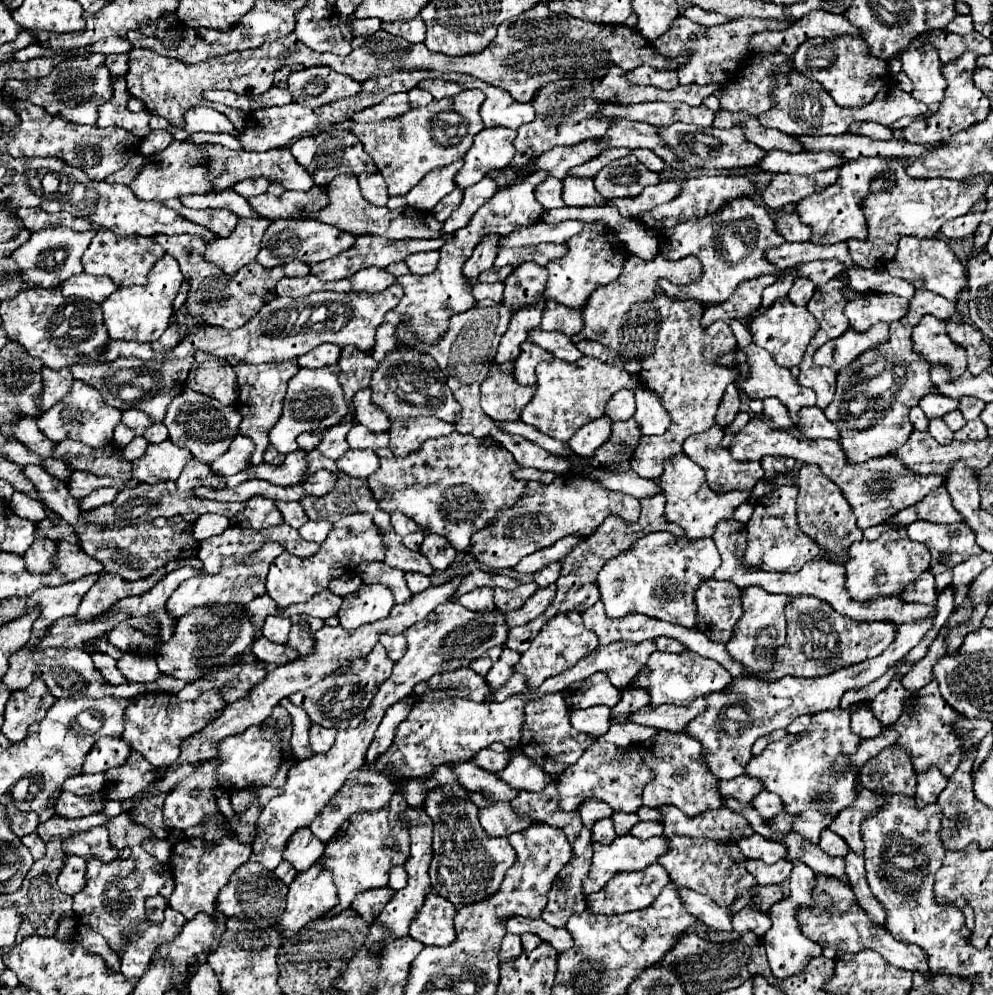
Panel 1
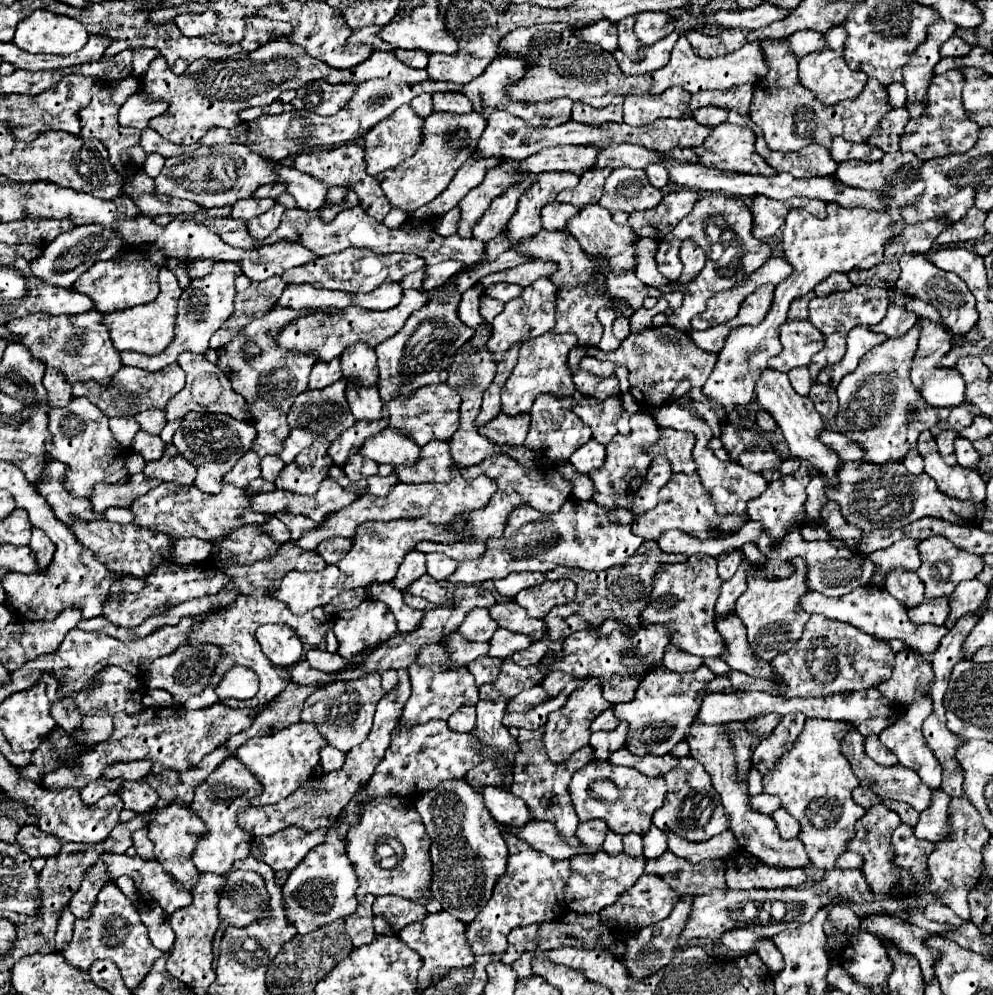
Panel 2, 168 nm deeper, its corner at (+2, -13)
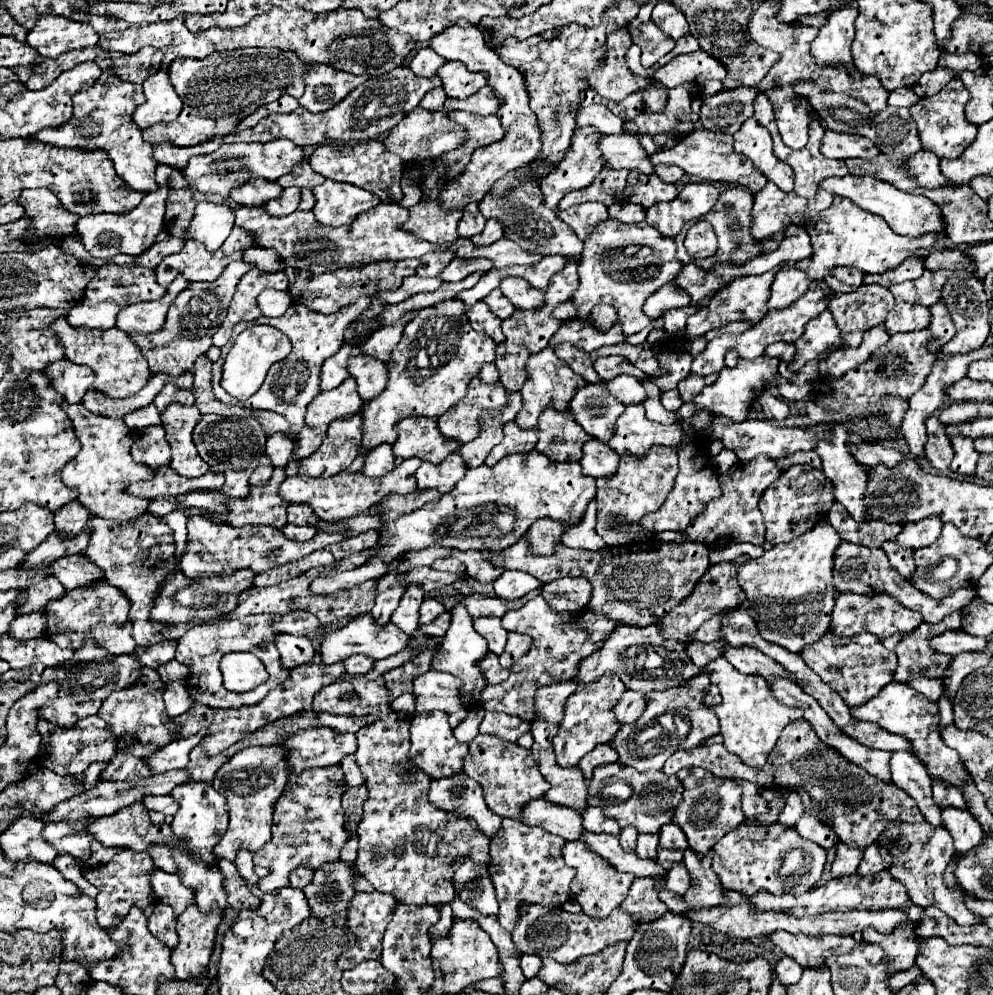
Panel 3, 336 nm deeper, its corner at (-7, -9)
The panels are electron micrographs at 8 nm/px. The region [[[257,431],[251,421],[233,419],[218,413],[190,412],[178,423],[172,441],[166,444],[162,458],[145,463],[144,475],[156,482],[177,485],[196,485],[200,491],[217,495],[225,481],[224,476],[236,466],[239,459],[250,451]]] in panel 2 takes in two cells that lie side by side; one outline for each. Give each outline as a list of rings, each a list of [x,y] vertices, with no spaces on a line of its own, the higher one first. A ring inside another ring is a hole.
[[[190,412],[178,423],[171,442],[178,448],[180,455],[196,467],[197,477],[193,485],[204,493],[217,495],[225,482],[224,476],[251,450],[256,436],[257,431],[250,420],[233,419],[222,413]]]
[[[172,442],[167,443],[162,458],[145,463],[144,475],[156,482],[172,482],[177,485],[192,485],[197,477],[197,469],[180,455]]]

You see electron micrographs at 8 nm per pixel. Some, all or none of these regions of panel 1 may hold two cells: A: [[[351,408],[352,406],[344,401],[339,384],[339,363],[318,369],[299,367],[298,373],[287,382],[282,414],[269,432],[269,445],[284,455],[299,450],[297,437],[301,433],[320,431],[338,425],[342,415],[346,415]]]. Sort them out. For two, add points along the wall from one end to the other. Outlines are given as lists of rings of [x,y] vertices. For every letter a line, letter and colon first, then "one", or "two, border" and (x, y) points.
A: one

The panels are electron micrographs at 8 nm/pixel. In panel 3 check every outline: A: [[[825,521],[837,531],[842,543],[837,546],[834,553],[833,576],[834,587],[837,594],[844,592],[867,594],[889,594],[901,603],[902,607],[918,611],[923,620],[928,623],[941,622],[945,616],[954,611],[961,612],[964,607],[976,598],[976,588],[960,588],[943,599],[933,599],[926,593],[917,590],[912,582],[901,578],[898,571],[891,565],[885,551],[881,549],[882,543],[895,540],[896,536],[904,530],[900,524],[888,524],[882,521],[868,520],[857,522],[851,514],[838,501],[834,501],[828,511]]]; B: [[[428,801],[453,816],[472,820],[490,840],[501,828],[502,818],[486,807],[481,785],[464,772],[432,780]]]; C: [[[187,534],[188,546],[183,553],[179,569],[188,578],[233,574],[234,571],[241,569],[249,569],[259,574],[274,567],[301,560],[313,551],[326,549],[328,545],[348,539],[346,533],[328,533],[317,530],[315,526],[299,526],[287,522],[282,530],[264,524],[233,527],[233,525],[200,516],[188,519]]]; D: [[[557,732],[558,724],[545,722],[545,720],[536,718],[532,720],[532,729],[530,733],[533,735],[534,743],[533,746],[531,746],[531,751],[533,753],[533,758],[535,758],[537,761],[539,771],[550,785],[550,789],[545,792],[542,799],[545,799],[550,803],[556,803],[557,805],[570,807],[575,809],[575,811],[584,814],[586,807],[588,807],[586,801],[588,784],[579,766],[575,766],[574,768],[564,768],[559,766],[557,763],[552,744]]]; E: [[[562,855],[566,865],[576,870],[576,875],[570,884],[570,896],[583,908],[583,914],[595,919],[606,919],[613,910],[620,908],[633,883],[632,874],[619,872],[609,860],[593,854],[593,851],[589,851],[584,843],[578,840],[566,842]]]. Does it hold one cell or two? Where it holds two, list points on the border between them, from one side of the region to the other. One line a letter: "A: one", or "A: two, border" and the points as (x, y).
A: two, border (842, 541), (846, 540), (864, 546), (879, 548)
B: one
C: two, border (282, 530), (286, 537), (300, 541), (310, 538), (317, 530)
D: one
E: one

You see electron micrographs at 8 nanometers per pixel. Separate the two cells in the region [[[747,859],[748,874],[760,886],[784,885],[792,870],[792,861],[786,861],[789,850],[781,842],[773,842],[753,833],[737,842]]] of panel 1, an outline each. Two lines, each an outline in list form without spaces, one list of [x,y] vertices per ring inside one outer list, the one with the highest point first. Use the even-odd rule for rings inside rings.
[[[757,833],[741,838],[738,840],[737,846],[741,848],[746,859],[755,859],[768,865],[789,857],[789,850],[786,845],[763,838]]]
[[[747,859],[748,874],[753,876],[754,884],[760,886],[786,884],[792,867],[792,861],[786,861],[786,859],[770,865],[755,859]]]

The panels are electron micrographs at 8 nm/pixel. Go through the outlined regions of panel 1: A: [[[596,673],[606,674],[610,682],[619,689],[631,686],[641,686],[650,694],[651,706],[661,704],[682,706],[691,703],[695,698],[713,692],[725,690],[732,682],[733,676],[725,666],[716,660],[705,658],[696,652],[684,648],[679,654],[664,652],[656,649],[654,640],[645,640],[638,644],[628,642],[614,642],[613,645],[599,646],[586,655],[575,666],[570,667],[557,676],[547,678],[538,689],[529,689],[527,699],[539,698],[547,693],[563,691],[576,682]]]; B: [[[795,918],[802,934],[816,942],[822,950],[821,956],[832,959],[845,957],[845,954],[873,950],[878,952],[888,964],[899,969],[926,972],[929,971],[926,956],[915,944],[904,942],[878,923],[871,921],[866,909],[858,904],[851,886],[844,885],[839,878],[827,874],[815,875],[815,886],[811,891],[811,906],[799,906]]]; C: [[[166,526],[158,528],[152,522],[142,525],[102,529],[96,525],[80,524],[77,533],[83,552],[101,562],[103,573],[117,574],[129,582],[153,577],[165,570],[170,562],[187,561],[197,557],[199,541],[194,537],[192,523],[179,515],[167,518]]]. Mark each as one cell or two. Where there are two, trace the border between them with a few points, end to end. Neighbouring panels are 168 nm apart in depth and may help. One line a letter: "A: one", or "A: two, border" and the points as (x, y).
A: two, border (657, 649), (647, 658), (645, 664), (628, 683), (629, 686)
B: one
C: one

